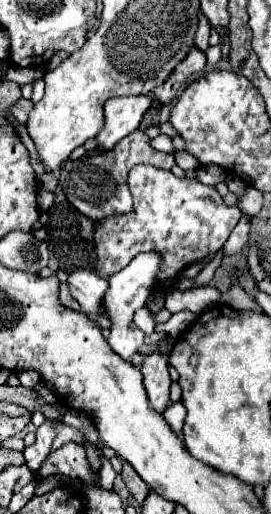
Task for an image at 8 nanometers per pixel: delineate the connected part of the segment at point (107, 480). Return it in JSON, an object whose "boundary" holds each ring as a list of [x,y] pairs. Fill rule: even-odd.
{"boundary":[[[91,443],[91,444],[96,447],[97,452],[100,455],[101,462],[103,464],[102,468],[99,472],[99,475],[100,475],[99,483],[103,489],[105,489],[107,491],[111,491],[113,488],[114,479],[116,477],[116,472],[112,468],[112,465],[110,464],[109,459],[107,459],[103,455],[102,450],[95,444],[93,444],[93,443]]]}

